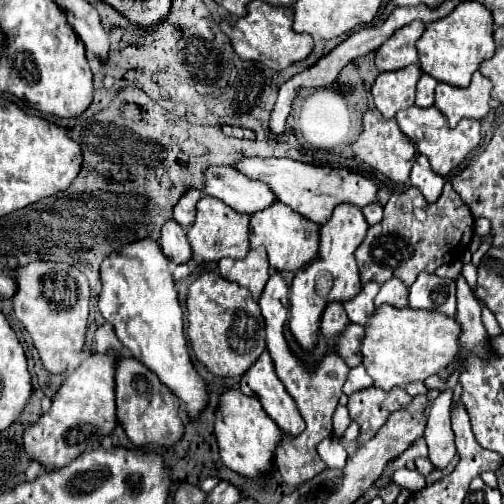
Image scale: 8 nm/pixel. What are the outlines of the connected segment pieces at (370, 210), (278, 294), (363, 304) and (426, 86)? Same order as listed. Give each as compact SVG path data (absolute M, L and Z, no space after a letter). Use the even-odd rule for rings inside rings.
M379 200L367 204L367 206L363 208L363 216L365 216L365 220L367 220L371 226L377 224L377 222L381 222L381 218L383 218L383 204L381 204Z
M271 274L269 282L265 286L265 292L261 294L259 306L261 306L263 318L265 318L267 350L271 352L275 372L281 378L281 382L285 384L291 398L295 400L295 404L297 404L297 408L299 408L299 412L307 424L305 430L297 436L281 434L281 442L277 446L277 456L275 456L285 484L297 488L299 484L311 480L313 476L317 476L323 470L323 460L317 454L317 444L333 434L331 416L335 412L335 406L337 406L341 394L343 394L341 388L343 388L351 368L335 352L327 352L315 366L307 366L305 362L301 362L297 358L297 354L291 350L291 346L285 338L285 324L287 324L287 314L289 314L289 296L287 296L287 284L279 274Z
M371 280L371 282L367 282L367 284L363 286L363 290L361 290L353 300L343 302L345 312L347 312L347 316L349 316L351 322L365 324L369 312L373 312L373 308L375 308L373 300L375 300L375 296L377 296L377 290L379 290L379 284L377 284L375 280Z
M423 72L419 82L417 82L417 100L415 100L415 106L421 106L421 108L429 108L433 106L433 90L437 86L437 80Z

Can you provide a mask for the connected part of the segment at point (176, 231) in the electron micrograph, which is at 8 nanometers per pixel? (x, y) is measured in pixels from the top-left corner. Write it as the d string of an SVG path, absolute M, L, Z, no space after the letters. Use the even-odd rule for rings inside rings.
M169 220L169 222L163 224L163 228L161 228L161 242L159 244L161 244L163 254L171 262L175 262L175 264L187 262L193 256L191 246L189 246L189 242L185 238L185 232L183 232L183 228L175 220Z

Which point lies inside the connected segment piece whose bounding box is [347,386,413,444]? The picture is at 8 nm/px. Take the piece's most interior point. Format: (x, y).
(370, 408)

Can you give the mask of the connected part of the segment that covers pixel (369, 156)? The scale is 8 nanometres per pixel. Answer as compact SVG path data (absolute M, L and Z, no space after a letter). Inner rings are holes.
M369 110L363 114L363 132L357 138L357 142L351 146L351 150L353 150L355 160L365 162L367 166L379 170L383 176L387 176L393 182L407 182L413 160L417 158L415 144L399 130L399 126L393 118L383 120L379 110Z

